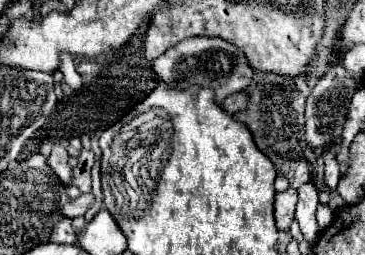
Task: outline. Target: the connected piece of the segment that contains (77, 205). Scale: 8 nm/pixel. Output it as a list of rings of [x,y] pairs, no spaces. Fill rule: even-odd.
[[[83,193],[77,199],[73,199],[71,203],[67,203],[67,207],[63,207],[63,215],[71,217],[71,219],[79,217],[79,215],[85,215],[85,211],[93,205],[93,201],[95,201],[93,193]]]

